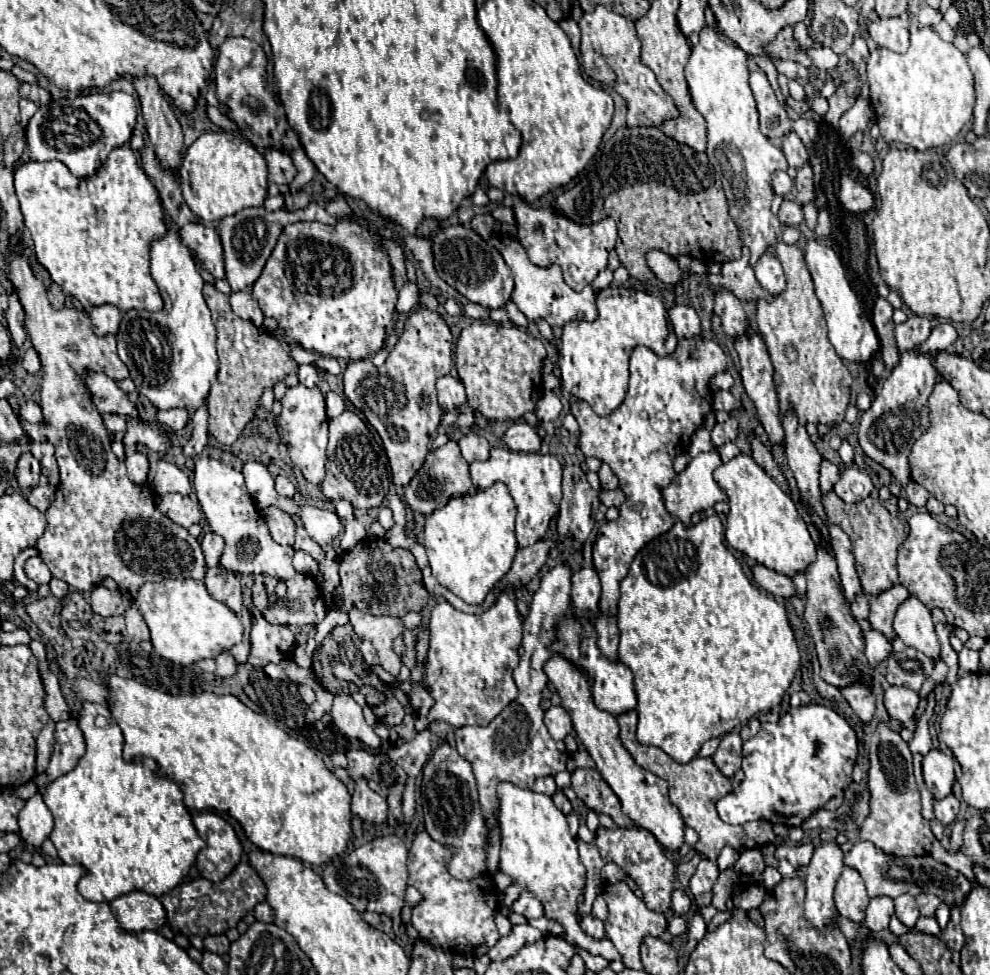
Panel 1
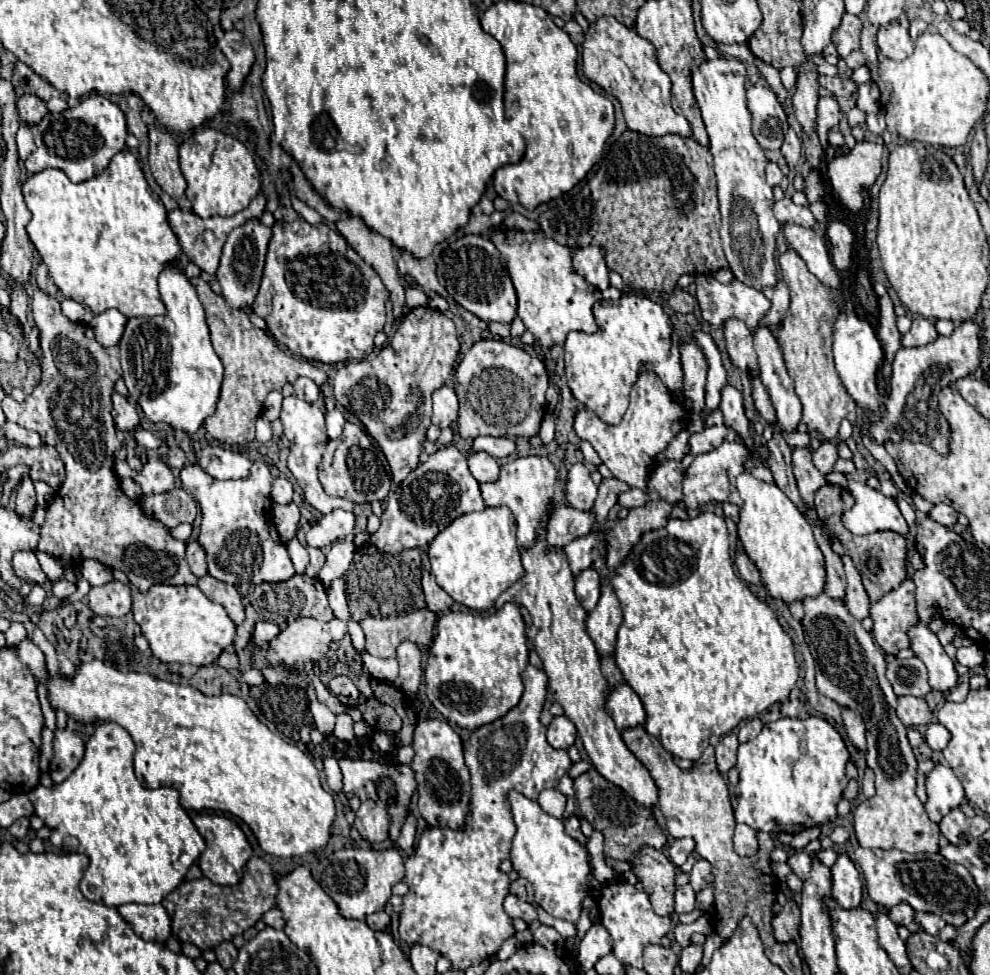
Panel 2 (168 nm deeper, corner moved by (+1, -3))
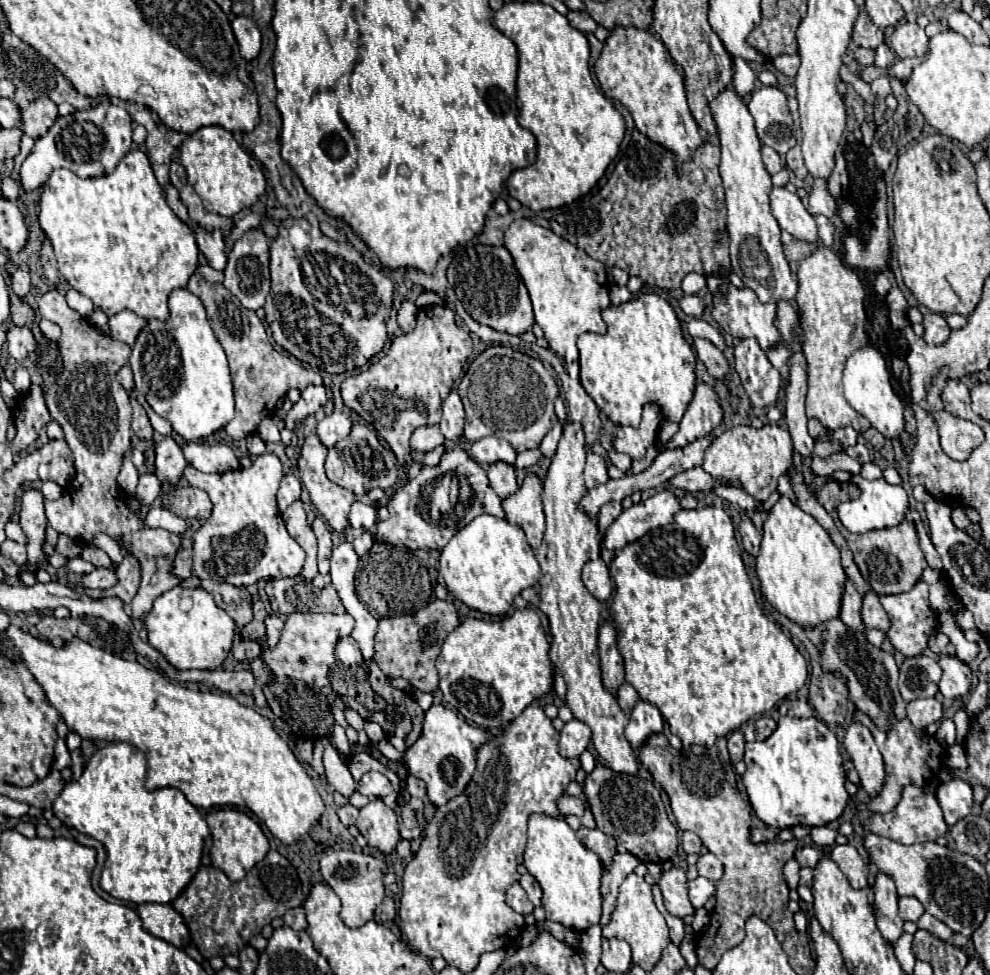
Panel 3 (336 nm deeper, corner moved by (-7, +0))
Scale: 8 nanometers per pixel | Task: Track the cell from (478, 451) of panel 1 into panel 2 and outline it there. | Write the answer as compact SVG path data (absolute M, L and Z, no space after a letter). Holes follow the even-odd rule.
M470 453L468 455L468 467L476 481L496 481L498 479L498 463L488 453Z

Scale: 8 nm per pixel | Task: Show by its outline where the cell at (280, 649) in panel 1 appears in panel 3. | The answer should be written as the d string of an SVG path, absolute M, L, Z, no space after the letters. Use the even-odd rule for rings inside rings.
M270 614L268 618L266 618L266 638L268 638L268 646L270 648L274 648L276 644L278 644L278 638L280 638L280 634L282 634L282 628L284 628L284 620L280 618L280 616L276 616L276 614Z

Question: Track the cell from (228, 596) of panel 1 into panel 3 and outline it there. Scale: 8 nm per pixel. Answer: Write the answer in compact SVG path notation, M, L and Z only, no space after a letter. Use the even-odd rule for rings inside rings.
M202 580L202 588L214 596L216 606L226 610L226 614L230 614L236 626L246 626L252 620L252 606L242 596L240 588L232 584L216 584L210 580Z

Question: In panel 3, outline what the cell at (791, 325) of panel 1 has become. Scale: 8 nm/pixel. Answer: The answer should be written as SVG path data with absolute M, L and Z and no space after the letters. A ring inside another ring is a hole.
M826 246L800 262L798 268L798 294L796 304L800 310L800 326L804 330L804 354L808 362L808 396L806 414L808 418L818 418L824 428L838 430L842 426L852 426L856 432L866 432L870 422L862 418L844 398L842 392L842 372L846 358L866 346L866 312L864 312L866 290L858 274L842 262L842 258Z

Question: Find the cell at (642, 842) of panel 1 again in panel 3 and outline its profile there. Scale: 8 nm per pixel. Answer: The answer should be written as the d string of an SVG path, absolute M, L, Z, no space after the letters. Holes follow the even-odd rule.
M674 866L672 870L664 872L660 878L660 888L664 896L664 906L672 916L684 918L688 914L694 914L694 908L688 898L688 880L684 870Z

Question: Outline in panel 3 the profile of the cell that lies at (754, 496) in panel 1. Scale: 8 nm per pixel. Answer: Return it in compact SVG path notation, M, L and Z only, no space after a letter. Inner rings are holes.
M784 496L766 516L762 548L756 558L756 574L764 598L800 628L816 628L840 614L846 574L840 564L838 548L810 514Z

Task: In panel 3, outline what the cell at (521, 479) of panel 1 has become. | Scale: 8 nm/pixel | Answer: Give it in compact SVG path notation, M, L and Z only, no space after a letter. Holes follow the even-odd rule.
M528 474L518 492L502 502L506 510L506 520L524 530L526 540L534 550L540 546L544 536L544 512L540 494L542 482L534 474Z

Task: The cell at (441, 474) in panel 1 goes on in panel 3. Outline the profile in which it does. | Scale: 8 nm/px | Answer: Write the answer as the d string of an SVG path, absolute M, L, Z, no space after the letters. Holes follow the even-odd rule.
M460 448L446 450L438 466L422 468L416 478L408 480L404 488L396 490L386 506L390 510L390 518L378 524L376 540L388 542L392 546L406 546L410 550L442 550L458 530L462 530L480 514L504 518L502 498L492 490L486 478L486 470ZM442 482L448 484L446 498L450 500L450 504L446 504L444 498L440 500L440 492L436 492Z

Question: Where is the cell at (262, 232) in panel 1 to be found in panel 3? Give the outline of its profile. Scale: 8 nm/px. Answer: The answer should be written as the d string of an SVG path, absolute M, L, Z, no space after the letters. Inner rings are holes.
M252 228L248 230L232 248L230 256L228 256L228 266L224 270L226 278L224 278L224 286L242 302L244 308L248 310L256 310L260 306L264 306L264 300L270 292L270 272L268 272L268 238L264 232Z

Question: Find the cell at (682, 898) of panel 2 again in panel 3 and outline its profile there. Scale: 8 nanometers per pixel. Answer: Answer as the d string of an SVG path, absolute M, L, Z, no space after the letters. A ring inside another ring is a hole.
M702 876L688 882L688 886L690 886L690 902L694 908L702 908L706 904L706 900L714 894L714 882L710 882L708 878L702 878Z

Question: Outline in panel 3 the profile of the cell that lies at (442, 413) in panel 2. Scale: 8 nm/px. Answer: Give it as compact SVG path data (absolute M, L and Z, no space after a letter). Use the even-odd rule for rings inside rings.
M452 390L450 396L444 400L442 412L444 414L440 422L440 432L446 440L458 440L464 430L464 408L456 390Z

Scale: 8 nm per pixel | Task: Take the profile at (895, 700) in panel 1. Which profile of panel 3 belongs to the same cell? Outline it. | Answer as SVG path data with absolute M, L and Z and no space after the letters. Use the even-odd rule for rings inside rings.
M924 698L924 700L912 700L906 706L906 714L910 722L916 728L926 728L932 722L940 722L942 718L942 704L936 698Z

